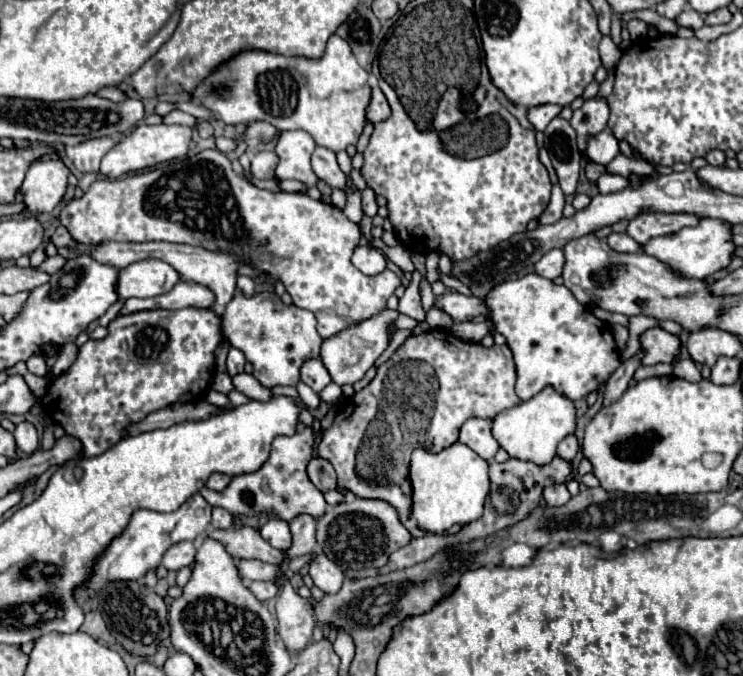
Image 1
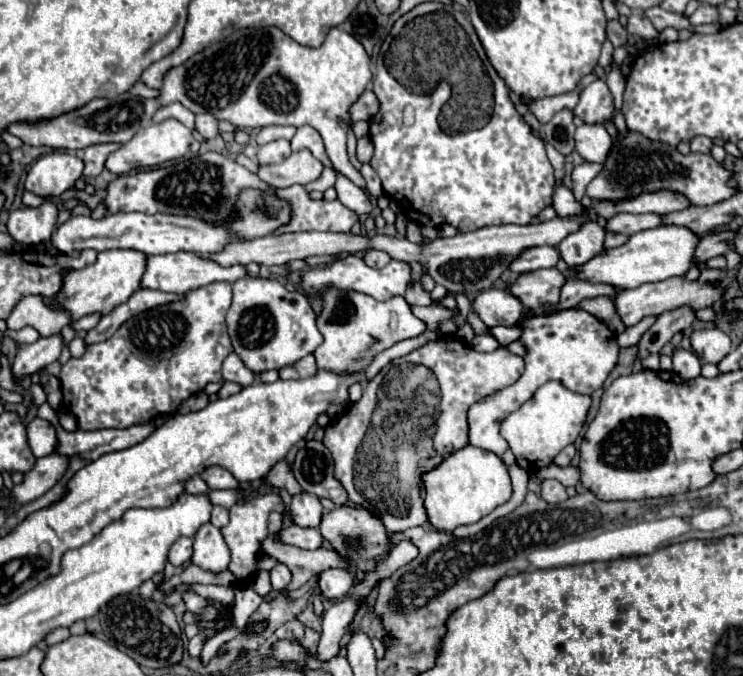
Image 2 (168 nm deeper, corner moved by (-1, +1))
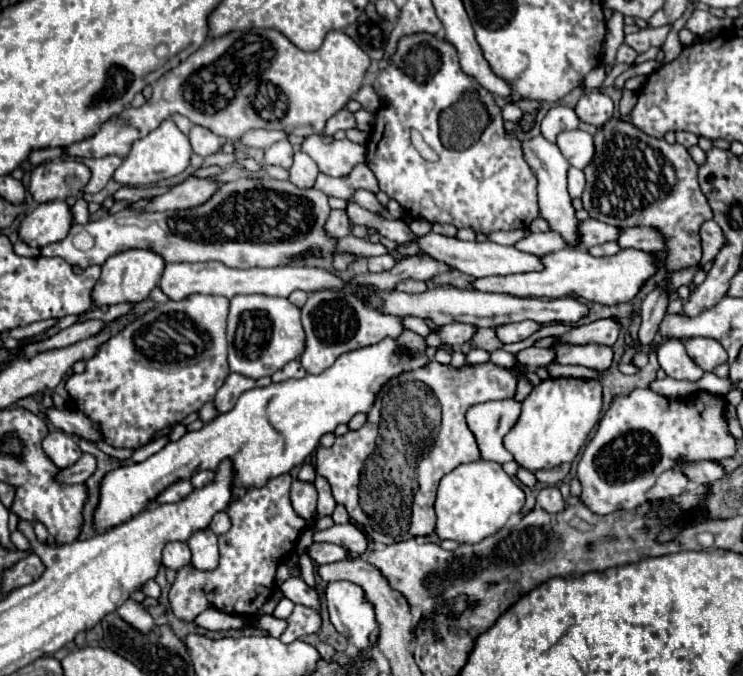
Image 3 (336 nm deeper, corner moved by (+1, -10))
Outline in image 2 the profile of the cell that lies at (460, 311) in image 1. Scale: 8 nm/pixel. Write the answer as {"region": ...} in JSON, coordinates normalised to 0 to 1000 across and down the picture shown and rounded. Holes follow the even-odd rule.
{"region":[[[657,428],[649,430],[638,445],[635,445],[635,457],[641,460],[641,466],[657,481],[694,481],[703,469],[703,451],[700,445],[676,430],[676,428]]]}

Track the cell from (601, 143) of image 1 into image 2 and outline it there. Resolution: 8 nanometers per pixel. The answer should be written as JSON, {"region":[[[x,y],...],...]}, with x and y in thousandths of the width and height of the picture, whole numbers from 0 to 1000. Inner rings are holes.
{"region":[[[781,185],[773,206],[775,223],[797,241],[813,241],[824,220],[824,203],[813,185]]]}

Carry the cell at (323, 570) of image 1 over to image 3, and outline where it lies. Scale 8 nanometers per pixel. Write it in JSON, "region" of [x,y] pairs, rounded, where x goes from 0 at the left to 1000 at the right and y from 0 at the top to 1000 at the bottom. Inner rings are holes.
{"region":[[[452,858],[439,867],[439,896],[450,929],[468,944],[479,962],[498,956],[498,938],[506,935],[506,905],[490,873],[466,858]]]}

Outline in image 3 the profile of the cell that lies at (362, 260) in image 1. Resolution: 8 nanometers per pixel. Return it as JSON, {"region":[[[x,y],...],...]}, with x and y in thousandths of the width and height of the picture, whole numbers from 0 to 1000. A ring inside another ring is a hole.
{"region":[[[528,376],[501,379],[501,382],[495,385],[495,399],[498,399],[498,402],[517,402],[517,399],[525,399],[530,391],[533,391],[533,385],[530,385]]]}

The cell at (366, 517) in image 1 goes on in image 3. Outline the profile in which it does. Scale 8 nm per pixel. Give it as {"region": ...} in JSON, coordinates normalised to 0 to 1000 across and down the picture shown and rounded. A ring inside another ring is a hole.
{"region":[[[450,775],[441,784],[423,787],[423,802],[447,802],[447,805],[463,808],[466,814],[476,817],[476,822],[490,820],[495,808],[493,793],[476,775]]]}

